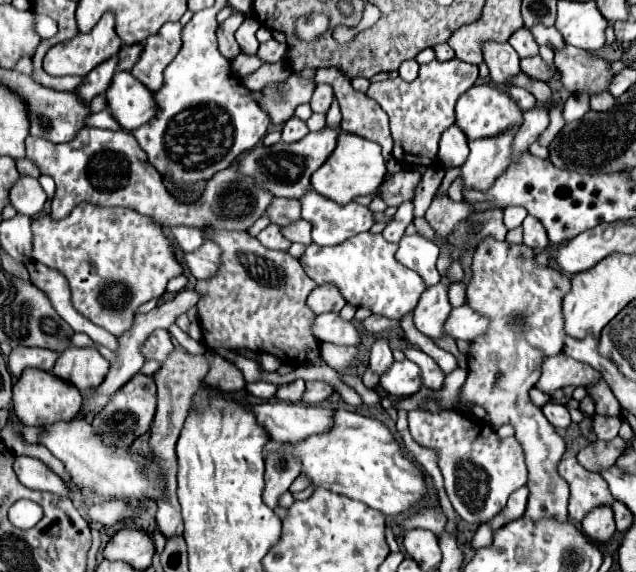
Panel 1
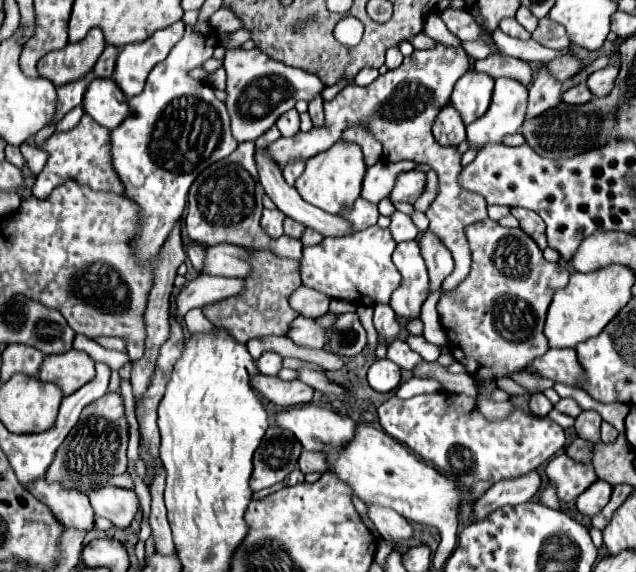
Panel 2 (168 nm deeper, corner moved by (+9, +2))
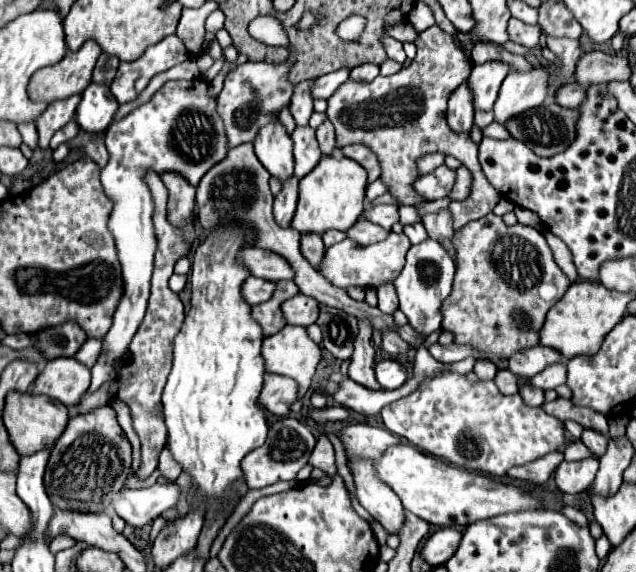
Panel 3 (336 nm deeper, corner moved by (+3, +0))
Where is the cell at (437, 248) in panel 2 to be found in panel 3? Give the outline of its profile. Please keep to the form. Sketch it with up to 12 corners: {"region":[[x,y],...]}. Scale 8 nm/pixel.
{"region":[[448,210],[422,218],[432,240],[452,242],[454,228]]}

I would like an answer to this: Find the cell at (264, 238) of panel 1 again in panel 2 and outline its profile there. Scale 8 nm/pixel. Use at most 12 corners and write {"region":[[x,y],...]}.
{"region":[[278,208],[264,210],[262,228],[272,238],[284,234],[286,214]]}

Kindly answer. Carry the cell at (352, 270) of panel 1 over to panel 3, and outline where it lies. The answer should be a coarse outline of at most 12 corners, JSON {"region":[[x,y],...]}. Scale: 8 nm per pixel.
{"region":[[406,234],[326,248],[318,272],[342,290],[394,282]]}

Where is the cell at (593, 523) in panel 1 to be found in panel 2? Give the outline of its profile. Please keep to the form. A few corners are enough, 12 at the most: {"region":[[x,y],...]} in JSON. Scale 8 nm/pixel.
{"region":[[598,478],[576,500],[576,508],[594,516],[610,502],[612,486]]}

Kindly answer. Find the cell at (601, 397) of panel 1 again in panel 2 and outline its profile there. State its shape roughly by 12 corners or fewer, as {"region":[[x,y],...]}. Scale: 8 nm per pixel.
{"region":[[550,348],[530,366],[570,386],[584,374],[574,348]]}

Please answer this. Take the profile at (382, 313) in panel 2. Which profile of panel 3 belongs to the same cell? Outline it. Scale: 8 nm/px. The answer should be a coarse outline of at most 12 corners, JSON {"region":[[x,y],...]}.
{"region":[[392,284],[378,288],[378,308],[384,314],[398,310]]}

